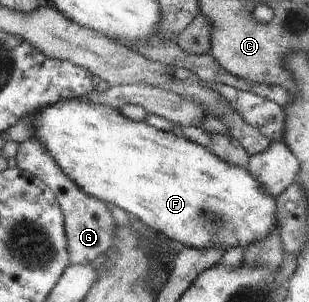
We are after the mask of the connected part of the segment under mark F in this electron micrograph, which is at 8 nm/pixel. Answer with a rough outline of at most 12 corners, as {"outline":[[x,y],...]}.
{"outline":[[88,98],[32,115],[79,188],[192,249],[262,241],[247,167]]}

